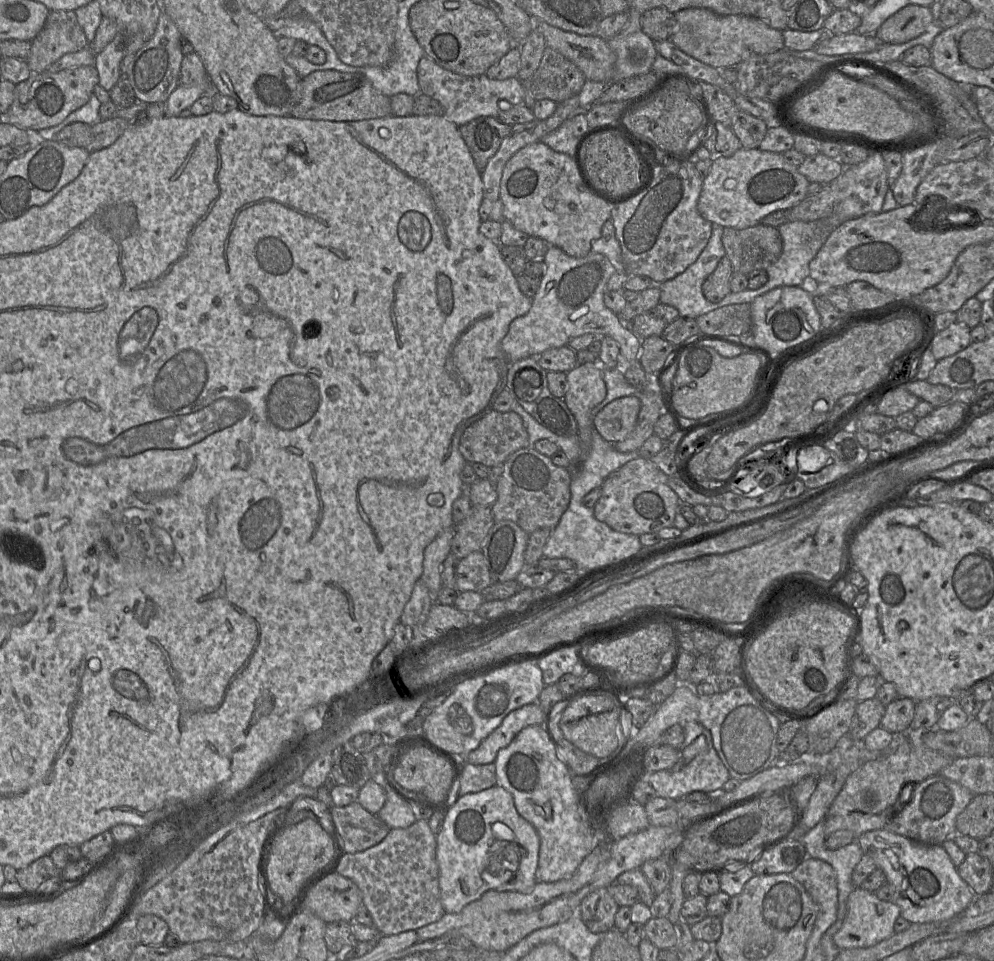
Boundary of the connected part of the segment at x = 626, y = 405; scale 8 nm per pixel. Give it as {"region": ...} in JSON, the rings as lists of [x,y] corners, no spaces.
{"region":[[[636,396],[617,398],[593,418],[593,428],[610,443],[622,441],[634,429],[640,408],[641,401]]]}

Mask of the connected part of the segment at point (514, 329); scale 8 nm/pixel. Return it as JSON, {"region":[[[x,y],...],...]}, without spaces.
{"region":[[[557,246],[549,247],[543,261],[546,272],[533,297],[531,309],[511,322],[501,342],[503,352],[515,362],[539,356],[548,349],[565,346],[571,339],[591,333],[610,336],[618,342],[620,354],[616,370],[624,374],[629,367],[639,362],[642,340],[604,304],[607,283],[617,267],[603,254],[591,251],[586,257],[576,258]]]}

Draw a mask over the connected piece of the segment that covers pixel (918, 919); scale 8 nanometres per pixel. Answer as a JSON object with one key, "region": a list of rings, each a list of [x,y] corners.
{"region":[[[888,828],[868,831],[856,839],[864,854],[873,858],[894,888],[894,903],[901,909],[901,917],[911,924],[949,920],[963,912],[974,900],[975,894],[960,877],[957,867],[942,845],[926,845],[905,836],[895,834]]]}

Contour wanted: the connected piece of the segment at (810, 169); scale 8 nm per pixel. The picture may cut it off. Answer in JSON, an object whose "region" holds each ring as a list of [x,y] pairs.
{"region":[[[821,152],[813,156],[806,156],[803,163],[797,168],[810,183],[820,184],[829,184],[845,169],[839,159],[829,158]]]}

